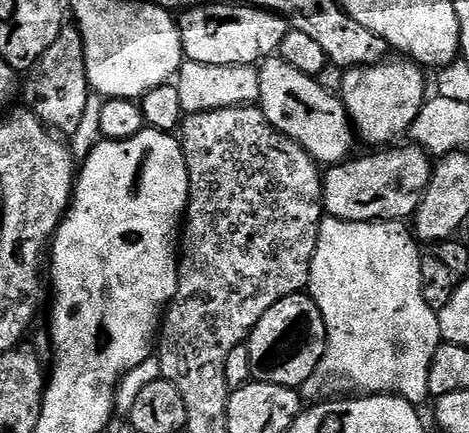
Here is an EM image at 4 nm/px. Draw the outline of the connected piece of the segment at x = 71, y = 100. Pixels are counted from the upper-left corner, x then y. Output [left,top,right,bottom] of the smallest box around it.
[23,23,91,137]

